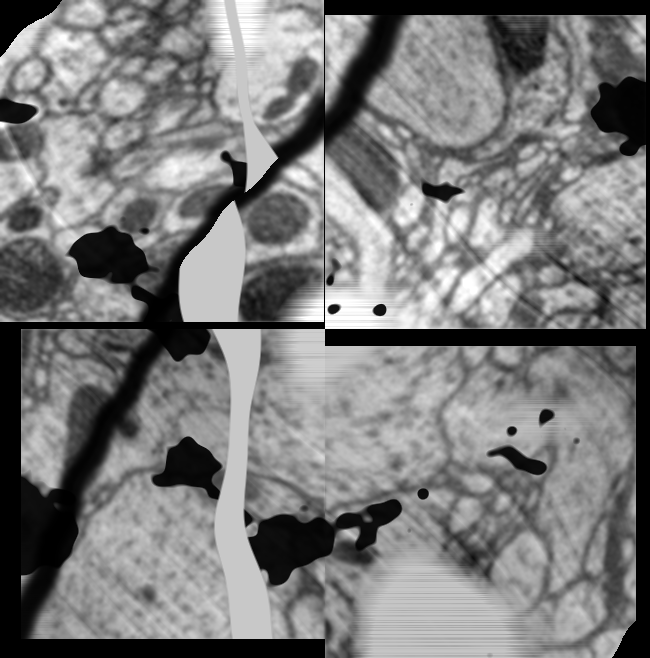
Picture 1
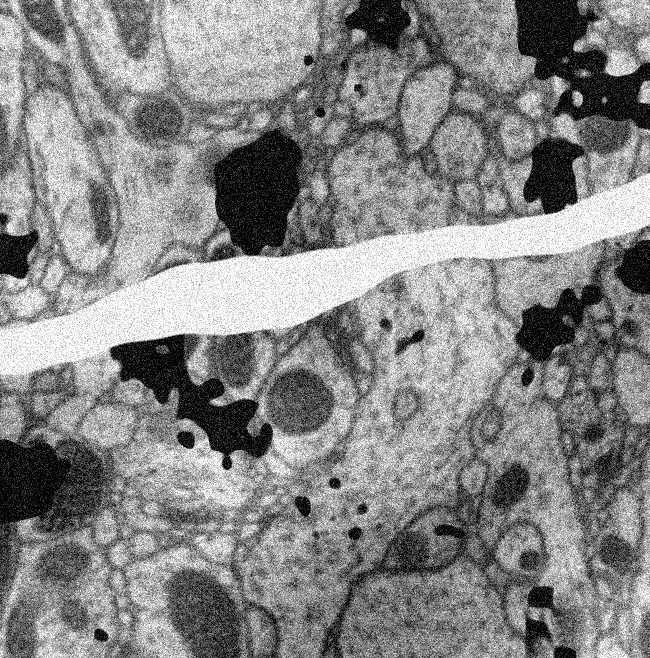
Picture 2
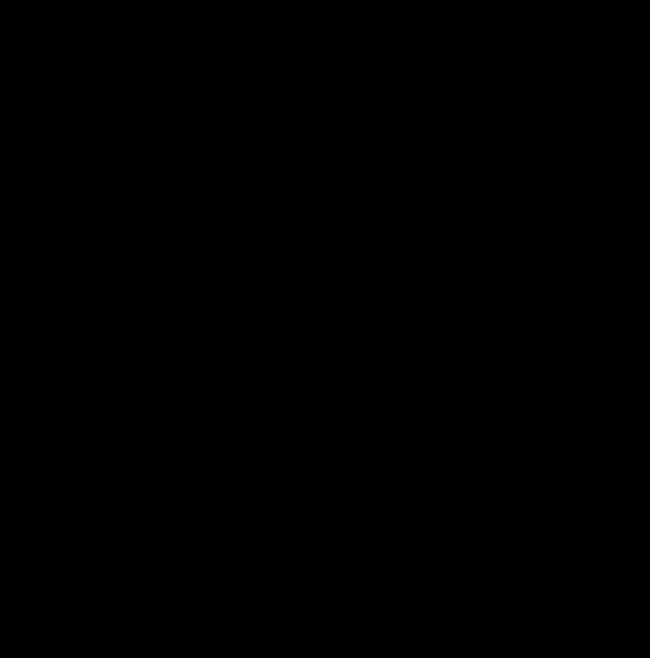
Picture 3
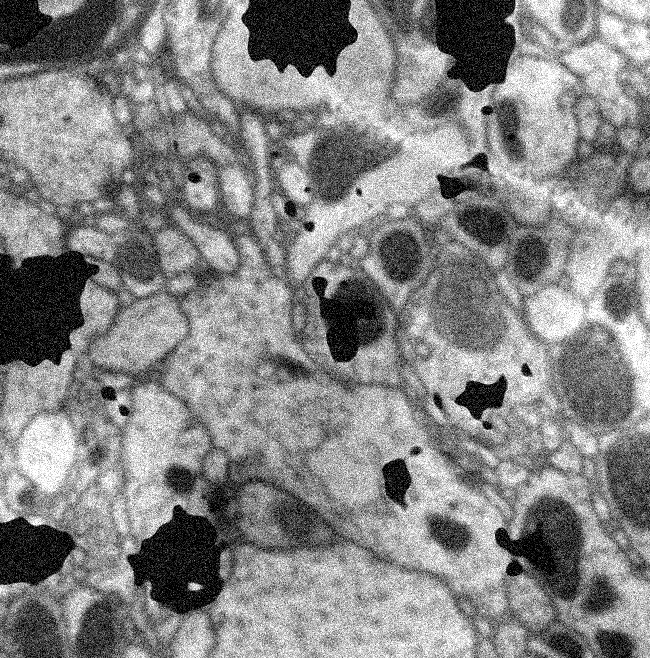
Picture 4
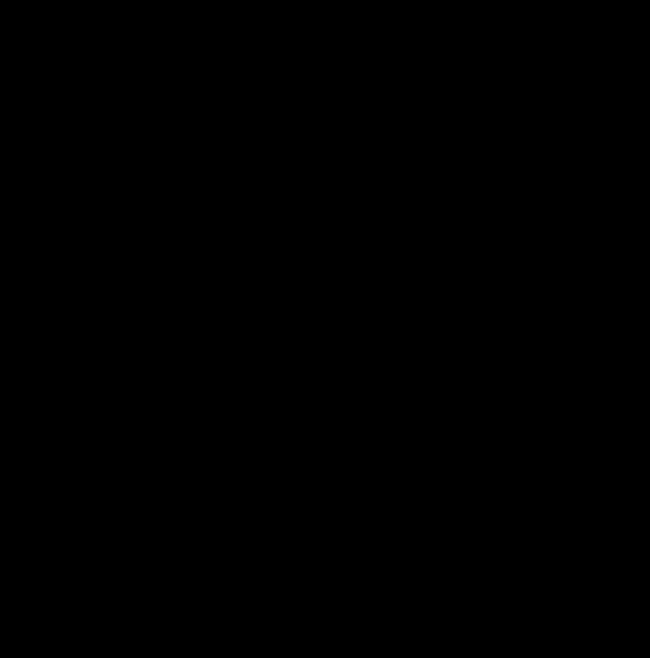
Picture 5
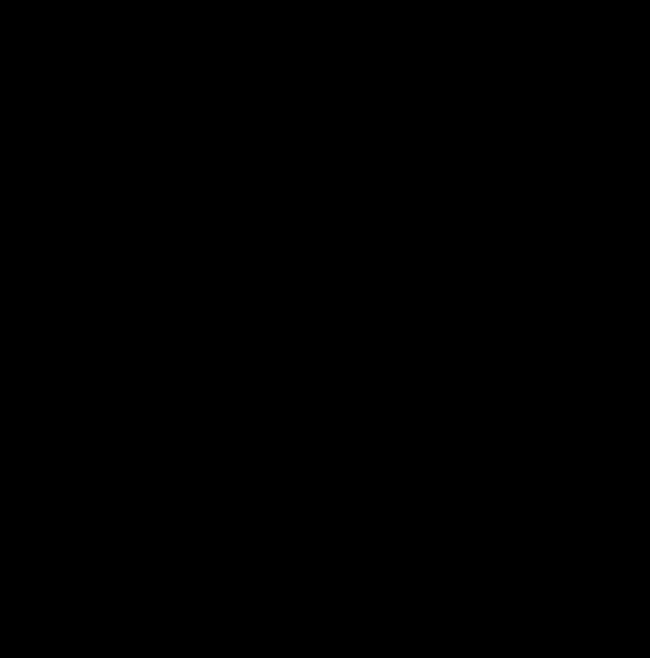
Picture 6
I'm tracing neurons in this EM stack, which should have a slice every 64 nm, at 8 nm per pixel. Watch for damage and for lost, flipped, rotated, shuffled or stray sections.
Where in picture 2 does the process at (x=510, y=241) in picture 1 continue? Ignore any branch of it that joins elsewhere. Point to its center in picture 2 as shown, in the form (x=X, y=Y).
(x=426, y=97)

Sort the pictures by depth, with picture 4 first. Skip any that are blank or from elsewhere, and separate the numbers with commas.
4, 1, 2

